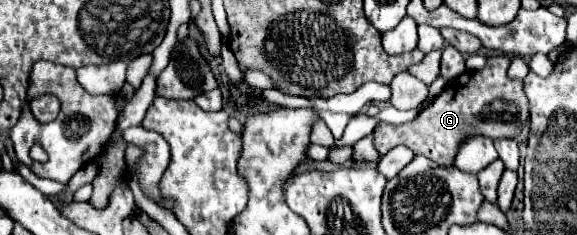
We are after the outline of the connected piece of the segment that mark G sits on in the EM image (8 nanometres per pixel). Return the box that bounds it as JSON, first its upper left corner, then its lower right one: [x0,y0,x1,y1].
[373,56,529,168]

